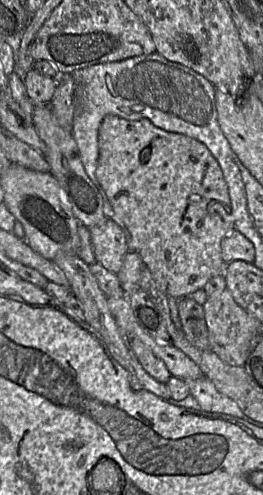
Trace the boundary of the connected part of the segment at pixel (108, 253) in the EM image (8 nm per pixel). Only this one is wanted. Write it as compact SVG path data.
M106 218L89 228L96 262L108 271L117 274L128 252L125 231L113 220Z

